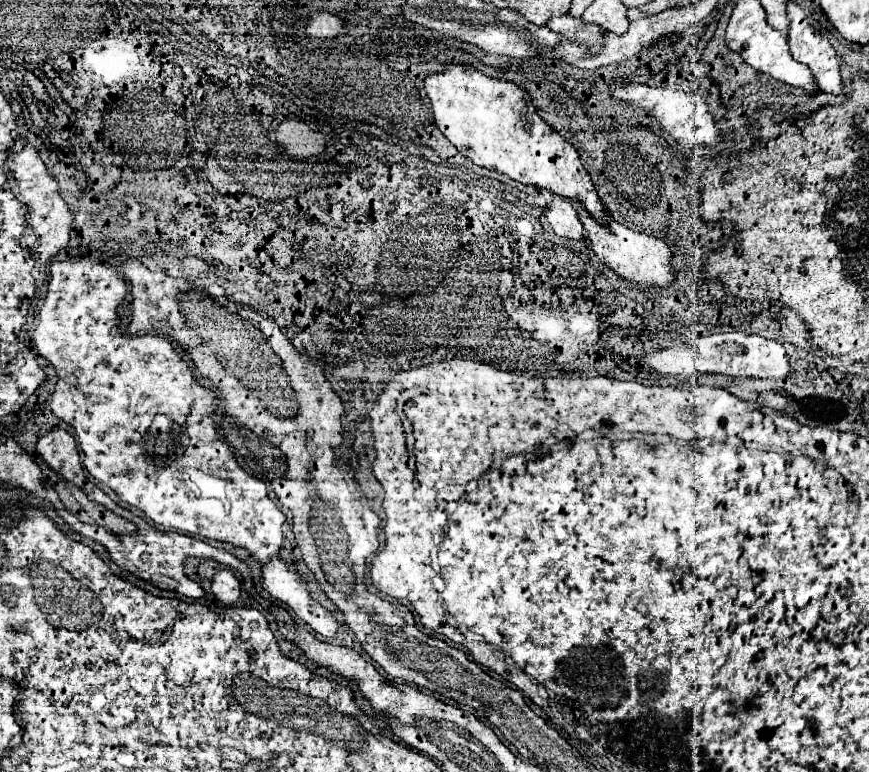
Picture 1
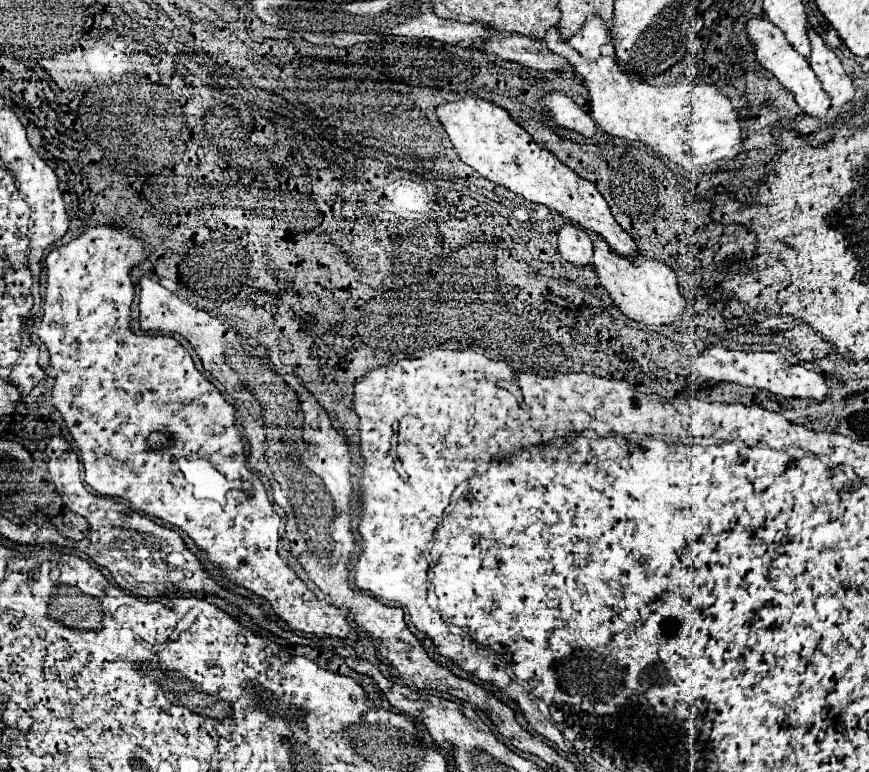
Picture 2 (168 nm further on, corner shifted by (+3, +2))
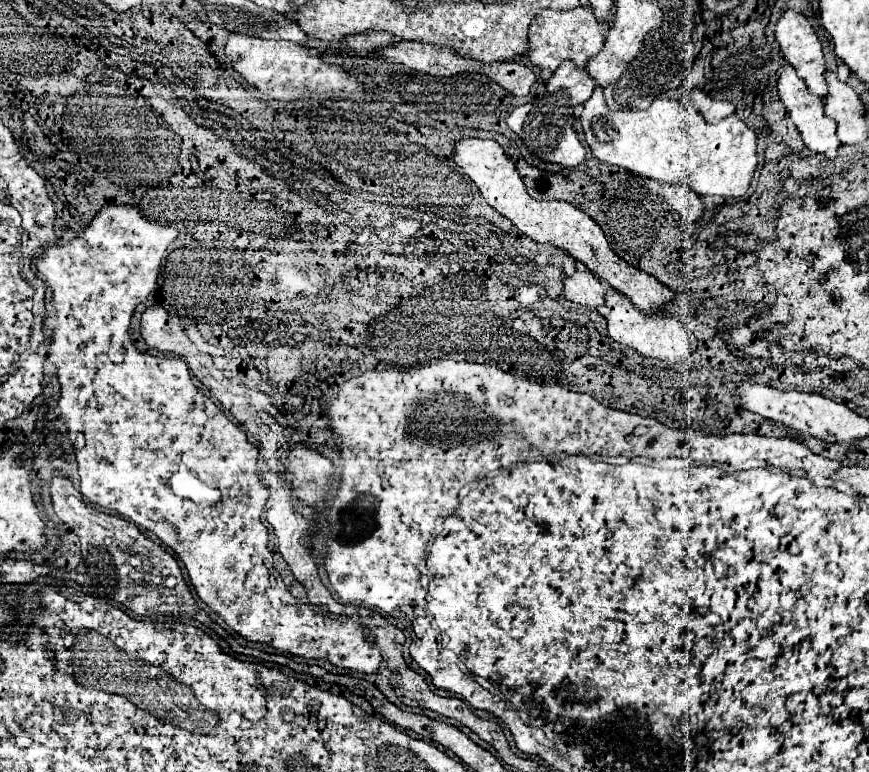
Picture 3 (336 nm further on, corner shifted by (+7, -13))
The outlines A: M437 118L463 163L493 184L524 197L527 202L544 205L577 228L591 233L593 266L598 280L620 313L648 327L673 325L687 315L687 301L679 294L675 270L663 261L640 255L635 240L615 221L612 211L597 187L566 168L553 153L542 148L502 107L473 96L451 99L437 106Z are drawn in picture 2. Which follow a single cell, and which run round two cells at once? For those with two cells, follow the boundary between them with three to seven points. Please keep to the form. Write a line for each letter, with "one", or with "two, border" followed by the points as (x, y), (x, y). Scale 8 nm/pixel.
A: two, border (592, 235), (598, 235), (617, 255), (627, 256), (630, 259), (639, 254)

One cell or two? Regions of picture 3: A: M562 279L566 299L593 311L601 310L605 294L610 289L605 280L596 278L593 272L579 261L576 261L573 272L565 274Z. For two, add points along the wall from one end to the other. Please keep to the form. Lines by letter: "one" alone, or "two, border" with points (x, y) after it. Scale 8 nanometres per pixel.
A: one

